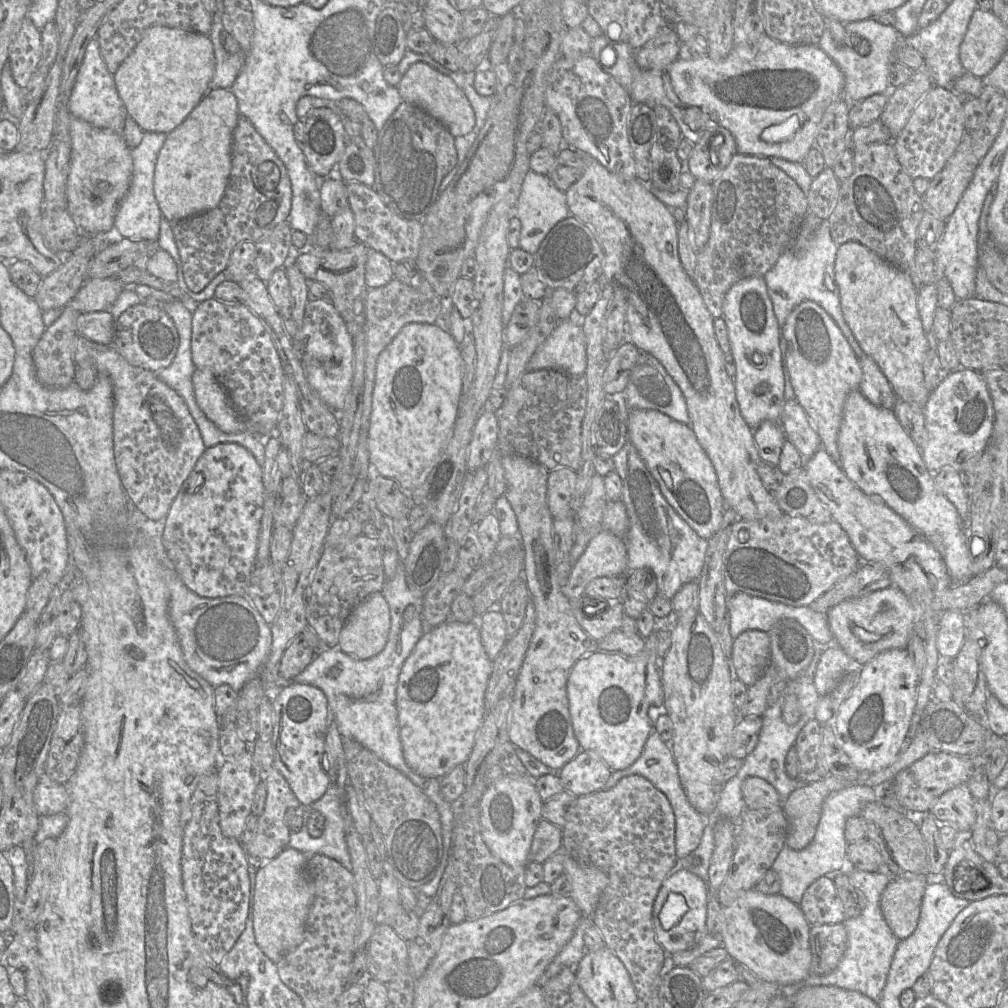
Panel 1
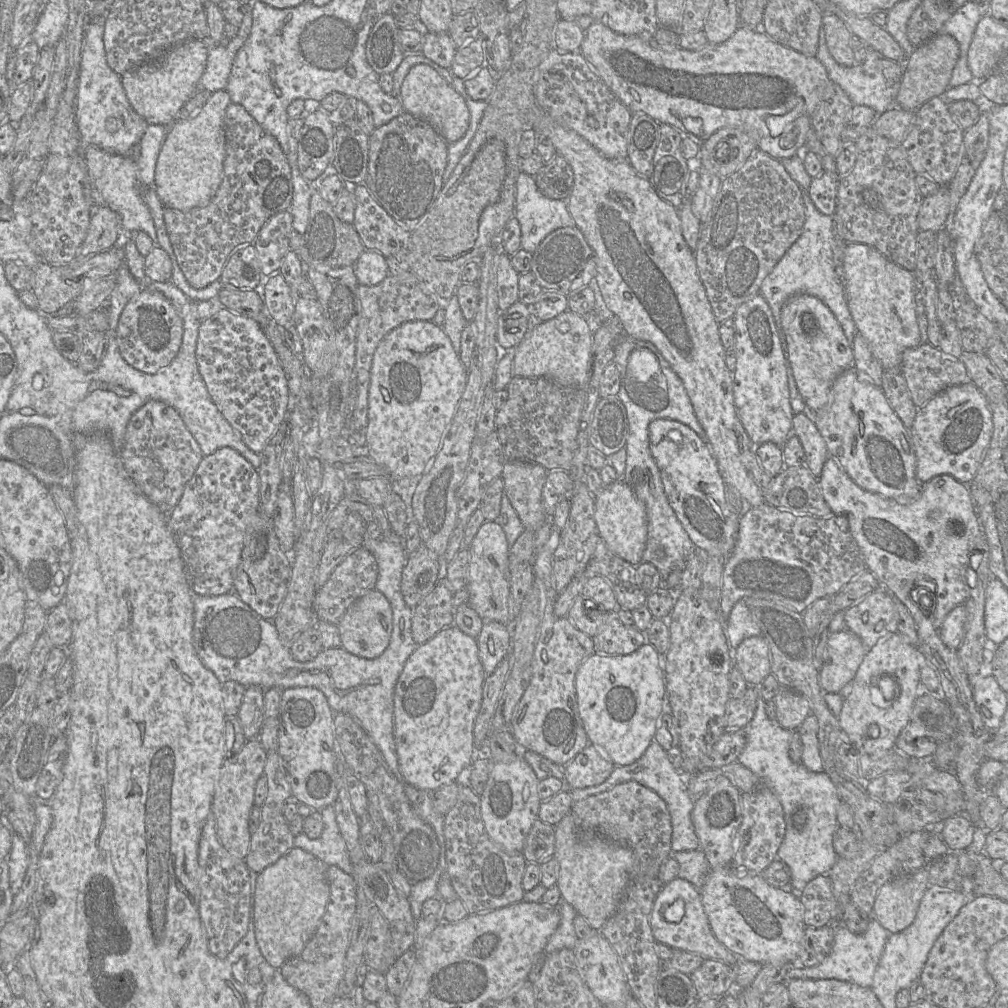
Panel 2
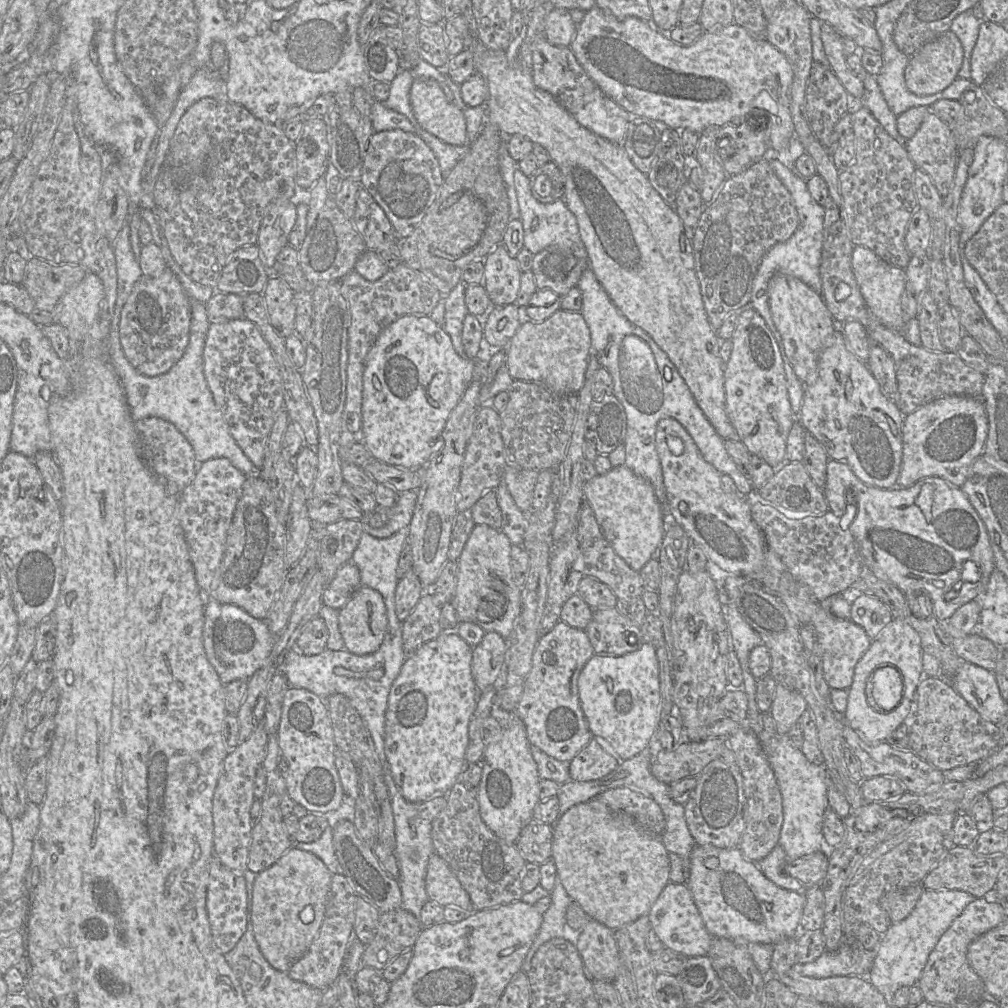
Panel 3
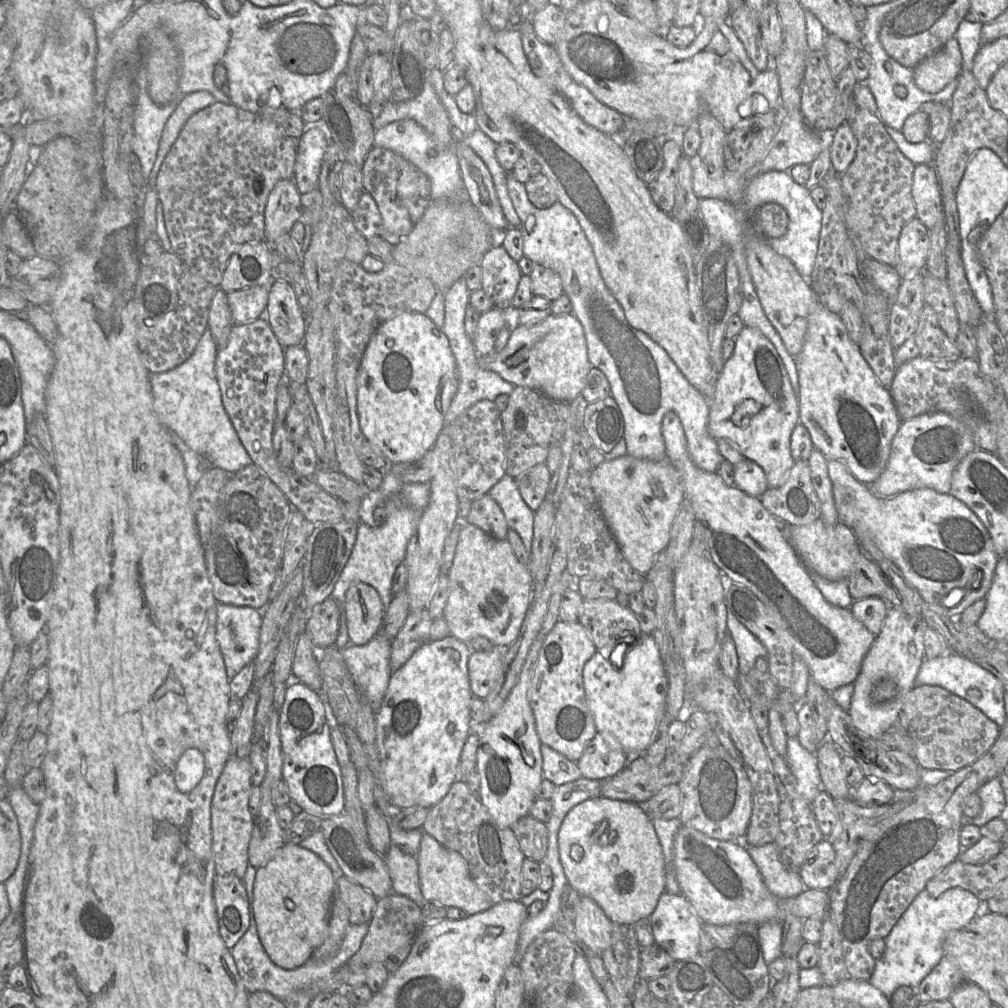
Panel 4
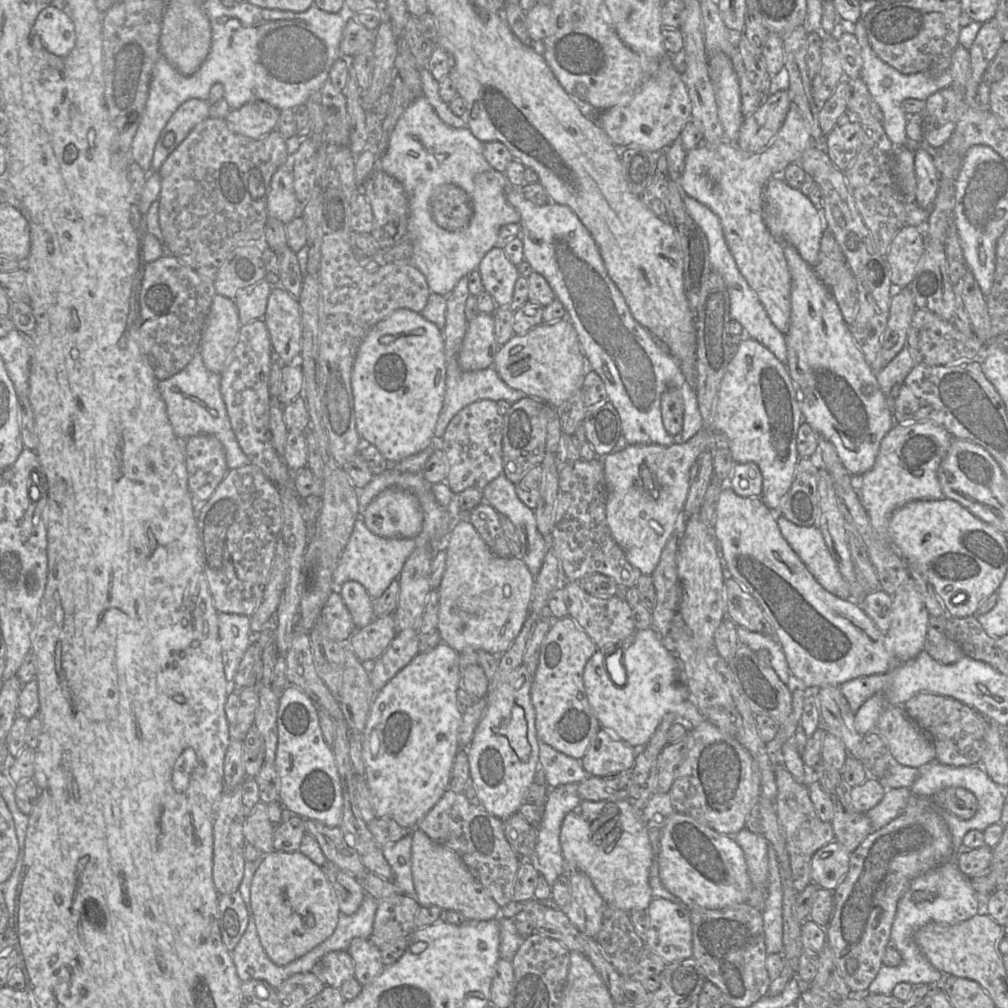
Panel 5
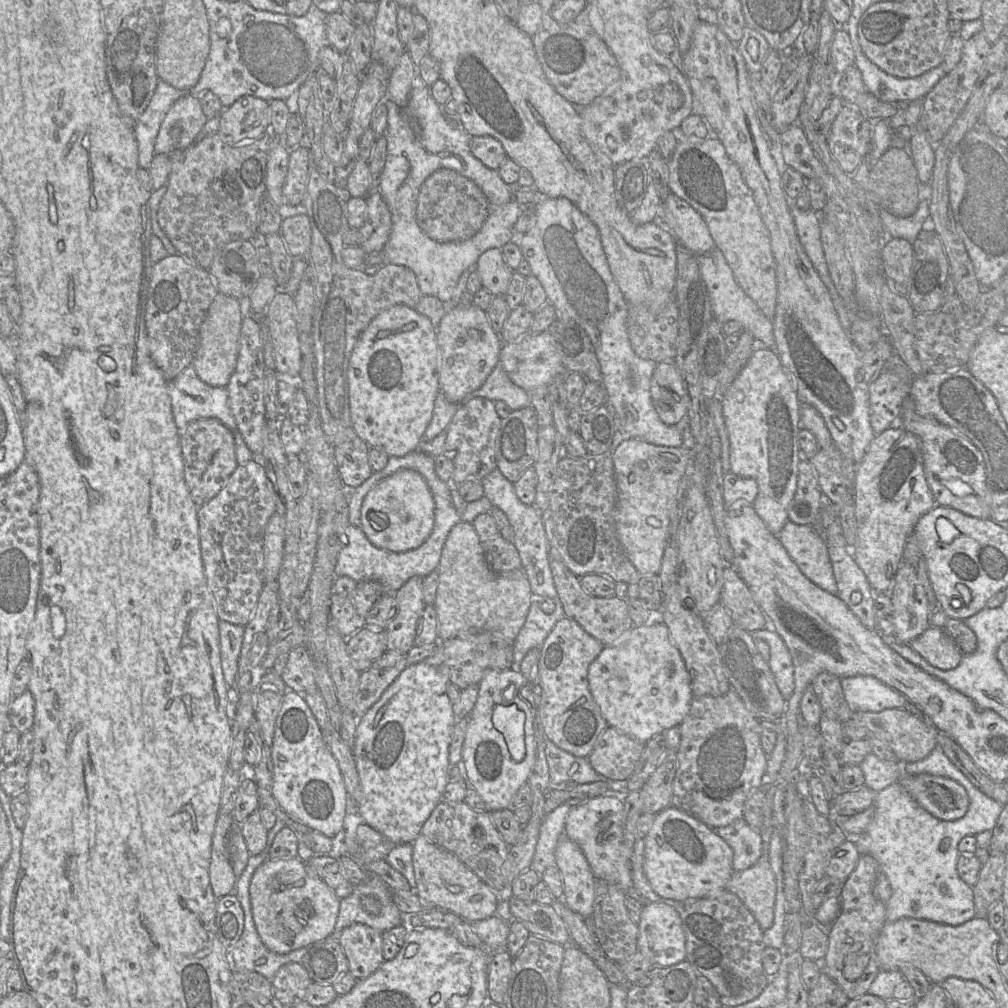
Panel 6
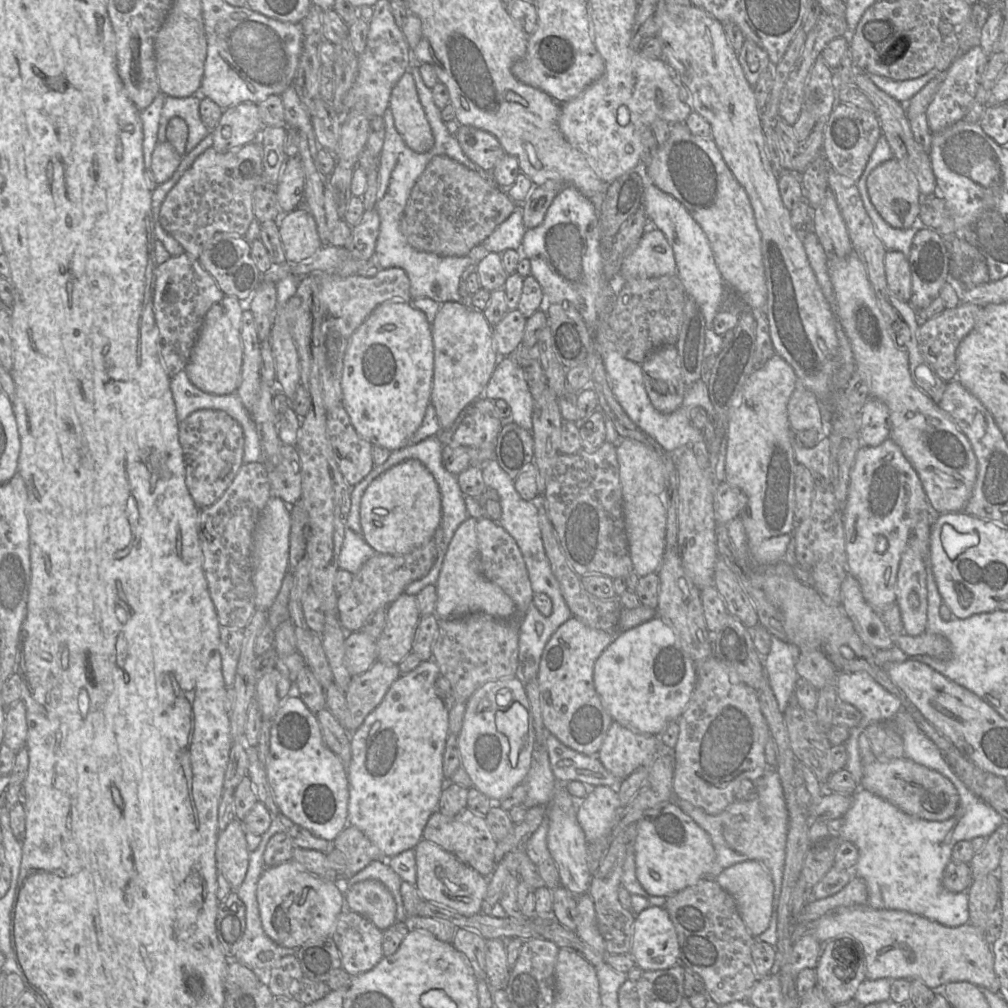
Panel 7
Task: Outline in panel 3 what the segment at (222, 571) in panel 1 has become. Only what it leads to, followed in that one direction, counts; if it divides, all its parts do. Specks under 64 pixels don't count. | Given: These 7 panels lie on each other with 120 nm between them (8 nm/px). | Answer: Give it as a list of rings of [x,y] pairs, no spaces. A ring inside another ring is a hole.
[[[227,458],[209,459],[201,464],[192,481],[178,497],[178,519],[188,545],[197,584],[205,596],[208,596],[221,564],[227,532],[246,477]]]

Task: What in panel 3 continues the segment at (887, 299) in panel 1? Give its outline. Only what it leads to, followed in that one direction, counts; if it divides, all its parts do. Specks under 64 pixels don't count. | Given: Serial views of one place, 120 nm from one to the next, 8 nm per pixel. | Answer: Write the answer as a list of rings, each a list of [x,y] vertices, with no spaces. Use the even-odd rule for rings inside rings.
[[[854,246],[851,264],[859,290],[870,312],[885,326],[903,333],[906,323],[901,297],[906,282],[905,269],[888,264],[863,246]]]

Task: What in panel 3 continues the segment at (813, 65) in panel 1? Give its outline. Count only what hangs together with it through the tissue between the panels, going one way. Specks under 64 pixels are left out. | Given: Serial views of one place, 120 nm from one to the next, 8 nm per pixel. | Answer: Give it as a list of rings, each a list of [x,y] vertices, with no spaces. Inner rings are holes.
[[[595,5],[585,12],[570,44],[576,59],[597,86],[632,116],[663,122],[674,130],[701,134],[707,127],[722,127],[746,119],[753,110],[761,109],[768,117],[765,129],[767,158],[777,158],[795,137],[790,112],[790,87],[793,71],[786,56],[766,39],[754,38],[735,22],[715,31],[704,31],[691,45],[674,42],[668,33],[651,27],[652,21],[636,17],[618,19]]]

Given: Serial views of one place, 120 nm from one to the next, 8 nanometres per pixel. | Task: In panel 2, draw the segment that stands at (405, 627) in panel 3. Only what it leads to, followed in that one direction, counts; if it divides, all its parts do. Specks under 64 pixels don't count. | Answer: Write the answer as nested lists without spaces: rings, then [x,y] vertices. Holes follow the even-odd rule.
[[[445,578],[436,585],[413,608],[411,632],[413,640],[420,645],[444,627],[454,624],[452,597]]]

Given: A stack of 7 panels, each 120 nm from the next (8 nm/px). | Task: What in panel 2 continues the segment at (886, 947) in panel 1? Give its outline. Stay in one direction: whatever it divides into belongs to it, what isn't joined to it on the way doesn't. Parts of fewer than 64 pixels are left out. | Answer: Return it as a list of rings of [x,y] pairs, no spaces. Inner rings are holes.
[[[870,915],[867,930],[863,934],[852,933],[843,925],[842,921],[836,922],[835,925],[834,943],[830,954],[816,966],[804,967],[799,964],[792,964],[787,972],[786,981],[791,979],[837,979],[871,988],[873,976],[889,932],[873,915]]]

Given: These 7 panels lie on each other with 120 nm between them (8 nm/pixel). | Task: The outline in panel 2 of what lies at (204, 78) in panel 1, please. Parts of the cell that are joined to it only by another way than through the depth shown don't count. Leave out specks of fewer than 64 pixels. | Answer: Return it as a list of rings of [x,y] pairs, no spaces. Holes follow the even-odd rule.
[[[188,40],[172,47],[159,59],[127,71],[121,76],[122,86],[133,109],[148,123],[170,126],[184,105],[197,92],[197,84],[206,67],[209,47],[203,40]]]

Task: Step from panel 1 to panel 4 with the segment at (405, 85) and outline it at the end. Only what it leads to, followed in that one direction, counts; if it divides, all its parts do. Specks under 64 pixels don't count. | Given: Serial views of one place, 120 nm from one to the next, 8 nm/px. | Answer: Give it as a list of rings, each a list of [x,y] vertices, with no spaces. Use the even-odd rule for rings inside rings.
[[[461,136],[455,141],[455,151],[470,201],[493,230],[507,231],[510,226],[503,214],[487,166]]]

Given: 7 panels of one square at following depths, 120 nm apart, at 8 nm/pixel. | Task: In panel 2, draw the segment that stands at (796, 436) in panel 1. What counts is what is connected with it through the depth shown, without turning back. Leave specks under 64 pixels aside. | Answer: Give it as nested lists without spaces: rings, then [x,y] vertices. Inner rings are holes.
[[[810,411],[793,415],[792,433],[799,438],[803,447],[805,465],[814,477],[819,478],[829,454],[825,441],[819,433]]]

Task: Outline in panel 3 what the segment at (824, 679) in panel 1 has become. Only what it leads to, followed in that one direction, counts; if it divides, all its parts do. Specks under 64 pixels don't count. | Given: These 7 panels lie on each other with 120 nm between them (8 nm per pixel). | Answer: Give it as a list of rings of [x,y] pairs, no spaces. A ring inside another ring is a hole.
[[[790,574],[769,577],[762,582],[767,590],[781,599],[800,625],[810,625],[814,629],[816,641],[822,649],[824,678],[829,687],[848,690],[853,682],[856,664],[872,643],[866,631],[850,618],[841,619],[834,616],[826,602],[813,598]]]

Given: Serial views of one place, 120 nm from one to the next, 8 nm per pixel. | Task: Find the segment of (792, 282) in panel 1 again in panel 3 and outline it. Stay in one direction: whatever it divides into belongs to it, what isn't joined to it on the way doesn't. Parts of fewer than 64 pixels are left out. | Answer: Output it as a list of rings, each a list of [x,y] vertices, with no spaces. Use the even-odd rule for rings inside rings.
[[[777,158],[765,159],[769,162],[778,179],[791,194],[795,208],[798,213],[799,224],[794,234],[787,241],[775,244],[768,250],[768,252],[763,257],[756,276],[753,280],[750,307],[755,309],[762,316],[766,325],[768,326],[776,340],[784,364],[788,398],[791,404],[791,410],[796,416],[796,418],[798,418],[802,405],[802,399],[804,397],[805,385],[797,378],[785,353],[780,333],[776,329],[775,324],[772,320],[768,302],[768,283],[774,274],[781,273],[793,276],[807,284],[816,292],[821,293],[822,283],[819,269],[823,247],[823,226],[825,211],[824,207],[820,206],[809,193],[806,184],[806,179],[803,179],[801,176],[797,176],[796,174],[794,174]]]

